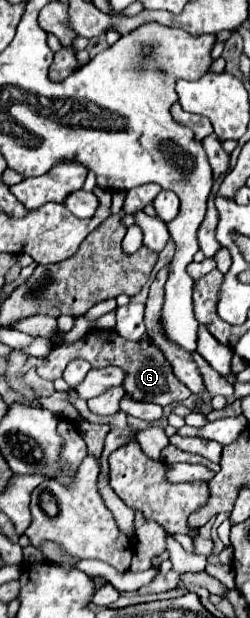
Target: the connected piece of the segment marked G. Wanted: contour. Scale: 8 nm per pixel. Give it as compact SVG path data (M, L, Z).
M90 330L76 342L56 344L48 352L46 364L38 366L36 372L38 372L38 376L42 376L46 380L56 380L62 376L66 364L74 358L82 358L82 360L90 362L92 368L104 368L104 366L122 368L126 374L122 388L126 390L126 394L132 400L138 400L138 402L154 402L154 404L166 406L166 404L182 402L190 396L190 390L186 386L182 386L182 382L174 376L172 366L168 364L168 360L160 352L160 348L144 342L144 338L140 342L130 342L130 340L122 340L122 336L118 336L114 330Z

